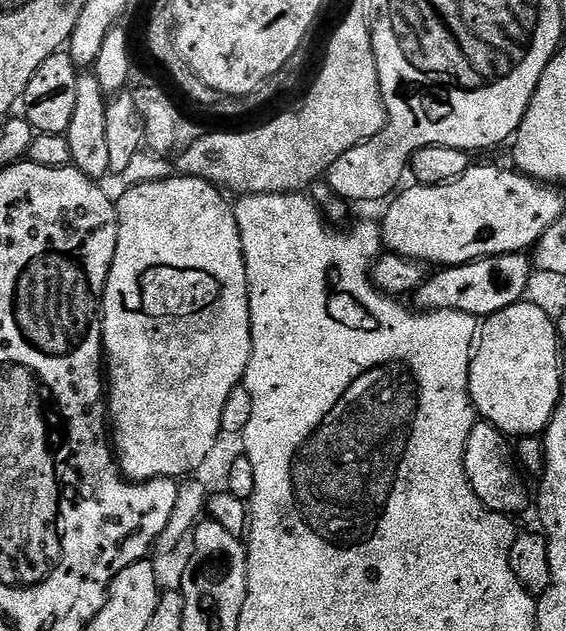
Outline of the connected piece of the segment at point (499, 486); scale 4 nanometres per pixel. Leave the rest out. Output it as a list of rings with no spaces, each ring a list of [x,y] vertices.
[[[483,421],[475,422],[468,447],[465,448],[465,471],[473,493],[485,506],[506,516],[515,516],[528,503],[528,493],[516,466],[513,446],[505,434],[494,425]]]

